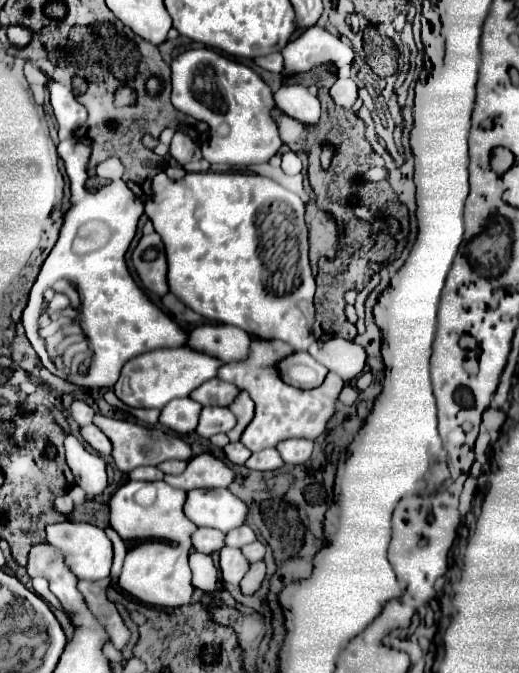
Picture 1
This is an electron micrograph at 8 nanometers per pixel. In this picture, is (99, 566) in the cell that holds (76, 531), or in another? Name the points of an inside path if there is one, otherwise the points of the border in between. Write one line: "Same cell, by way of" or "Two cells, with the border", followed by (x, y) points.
Same cell, by way of (98, 556)

